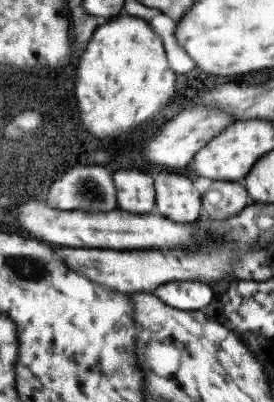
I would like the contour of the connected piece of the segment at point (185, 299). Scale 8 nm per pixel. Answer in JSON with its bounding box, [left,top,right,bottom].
[152,281,215,310]

